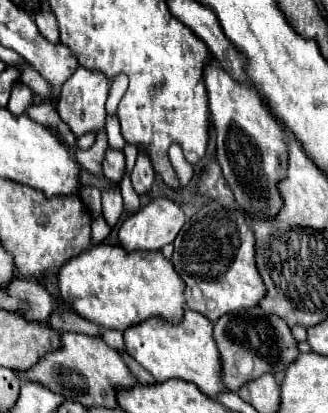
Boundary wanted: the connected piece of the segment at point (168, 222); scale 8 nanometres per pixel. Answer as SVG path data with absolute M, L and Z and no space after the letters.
M155 199L131 215L119 229L127 251L159 251L175 241L185 225L183 209L171 199Z

